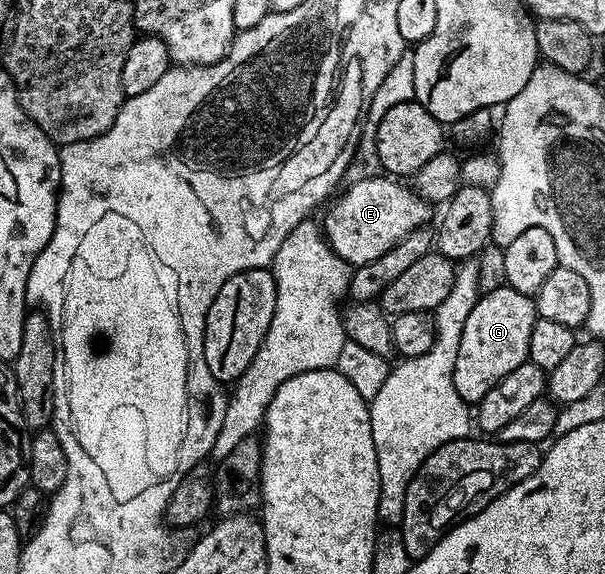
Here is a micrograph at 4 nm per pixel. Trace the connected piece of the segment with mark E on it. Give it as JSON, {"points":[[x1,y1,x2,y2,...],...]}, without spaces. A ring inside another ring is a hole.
{"points":[[374,176,364,178,358,182,350,181,344,187,345,195,334,204,329,210,329,230,327,226,327,241,329,247,334,250,344,262,348,262,350,267,356,268,363,264,371,264,371,260,379,260,383,252,391,252,399,240,403,240,407,235,415,232,421,226,429,226,434,207,422,194,417,193,412,185,403,183,393,176]]}

